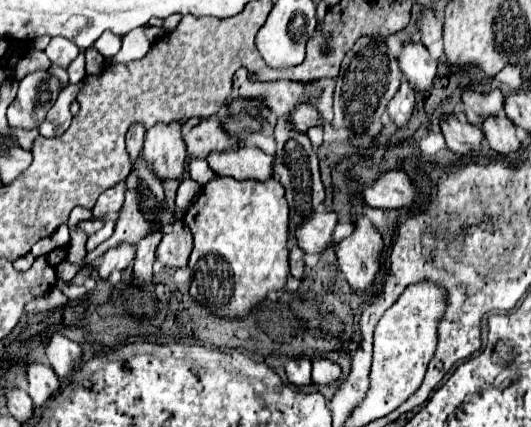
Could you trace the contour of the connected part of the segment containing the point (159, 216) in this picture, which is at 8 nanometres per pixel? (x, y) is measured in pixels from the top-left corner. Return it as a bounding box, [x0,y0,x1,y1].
[94,156,176,256]

